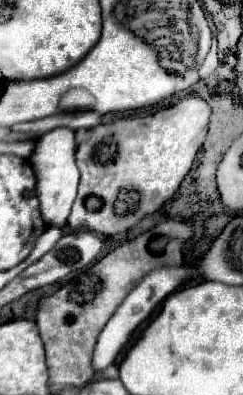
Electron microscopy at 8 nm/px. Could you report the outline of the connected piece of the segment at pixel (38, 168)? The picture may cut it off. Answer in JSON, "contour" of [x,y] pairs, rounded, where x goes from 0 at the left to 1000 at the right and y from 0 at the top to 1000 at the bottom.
{"contour":[[[230,324],[206,329],[198,339],[181,339],[140,375],[140,390],[123,395],[123,415],[140,420],[148,435],[148,481],[140,491],[156,491],[156,511],[165,511],[165,537],[173,537],[173,557],[198,572],[272,572],[272,557],[288,547],[305,501],[313,501],[313,481],[321,481],[321,461],[329,461],[329,441],[321,441],[321,420],[313,420],[313,339],[288,324]]]}

